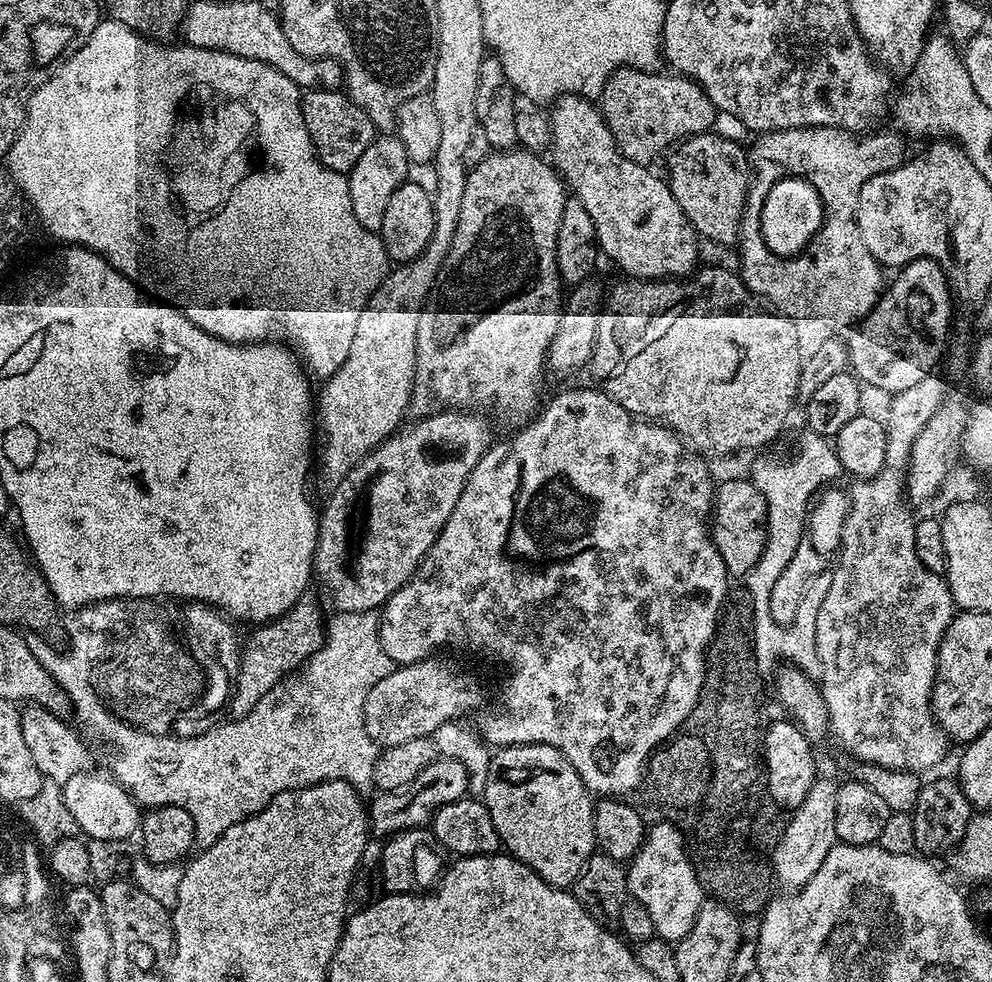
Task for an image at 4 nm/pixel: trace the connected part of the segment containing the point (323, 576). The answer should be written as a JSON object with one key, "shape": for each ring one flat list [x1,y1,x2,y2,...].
{"shape":[[449,410,447,412,435,412,433,416,419,417,419,419,417,419,415,422,412,422,416,424,410,425,409,428,405,430,405,432,403,432,403,430,397,430,393,432,392,435,388,437,388,439,381,441,381,443,377,445,376,448,368,453,368,456,362,458,362,460,358,462,358,464,354,466,354,468,350,470,350,472,346,474,340,480,340,482,335,485,335,487,332,488,332,497,329,498,328,505,326,505,325,508,322,508,322,513,319,515,320,533,318,534,318,542,316,543,316,557,312,559,312,567,314,569,315,579,317,581,321,580,321,582,324,583,325,590,328,591,330,595,332,595,332,600,334,603,336,603,336,606,334,606,336,612,374,612,383,609,385,602,387,602,387,600,391,598,394,593,396,593,397,590,401,588,402,585,407,582,412,575,416,573,416,567,419,566,422,561,424,561,424,556,430,550,430,546,434,546,434,542,438,538,440,531,443,530,446,526,446,522,450,518,450,514,454,510,454,506,458,506,458,498,462,494,462,490,466,486,466,482,470,478,470,474,474,470,474,466,478,466,478,462,481,460,481,458,484,457,484,453,488,451,490,445,493,443,494,437,492,437,492,428,480,416,483,415,477,414,472,410]]}

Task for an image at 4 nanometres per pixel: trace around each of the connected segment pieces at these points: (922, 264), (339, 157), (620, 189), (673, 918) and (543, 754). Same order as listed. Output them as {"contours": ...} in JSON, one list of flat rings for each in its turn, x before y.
{"contours":[[[910,260,903,265,900,277,885,287,880,301,871,312,859,321,856,333,847,337,848,363,857,380,863,385,893,396,922,382,923,378,937,371,936,363,944,356,948,344,948,331,952,328,952,308,954,297,948,289,948,279,940,265,934,260]],[[314,88,305,91,300,97,302,118,312,139,316,157,330,170,348,174,358,158,378,136,370,118,351,98,340,90]],[[562,96,551,108,551,163,571,195,586,206,586,214,594,222,599,251,637,280,691,276,700,256,698,237,668,189,667,179,655,176,651,167,630,162,616,149,607,122,591,99]],[[670,822,656,824,644,833,644,845,627,865,628,890,631,899,646,906,653,922,653,930,659,939,679,942,690,934,694,922,700,913,700,907,706,902,704,887,696,876,692,857,684,842,684,836]],[[514,744,493,752,482,799,501,845,548,884,567,889,598,848,593,793,554,746]]]}

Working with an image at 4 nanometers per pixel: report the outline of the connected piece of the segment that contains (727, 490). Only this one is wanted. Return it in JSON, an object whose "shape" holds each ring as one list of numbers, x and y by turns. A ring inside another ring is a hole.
{"shape":[[751,479,728,480,714,492,714,511,710,521,710,535,729,577,747,577,752,567,762,558,768,541,768,500,762,489]]}

